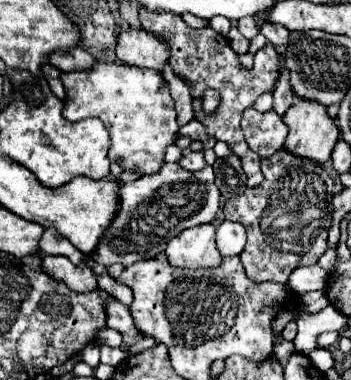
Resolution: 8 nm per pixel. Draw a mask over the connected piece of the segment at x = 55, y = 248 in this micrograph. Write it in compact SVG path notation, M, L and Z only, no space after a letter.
M54 229L44 231L44 235L40 239L40 251L46 255L64 255L72 263L80 263L84 259L84 255L64 235L60 235Z

